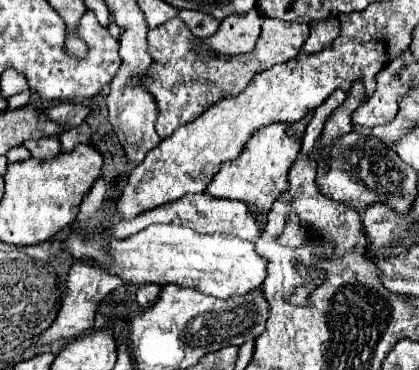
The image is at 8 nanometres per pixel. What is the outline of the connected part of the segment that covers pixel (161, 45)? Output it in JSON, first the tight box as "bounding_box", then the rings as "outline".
{"bounding_box":[138,19,310,139],"outline":[[[170,19],[158,29],[148,31],[148,53],[152,57],[152,65],[146,73],[138,75],[142,87],[154,97],[158,107],[158,119],[156,119],[156,133],[166,139],[178,129],[178,125],[192,121],[198,117],[198,113],[204,113],[214,101],[226,95],[240,93],[250,83],[250,77],[254,73],[266,71],[272,65],[286,63],[294,59],[304,45],[304,41],[310,35],[310,27],[302,23],[284,23],[274,19],[262,21],[262,33],[254,47],[254,51],[244,55],[226,55],[226,57],[214,57],[208,51],[194,53],[192,41],[194,35],[188,31],[188,27],[180,19]]]}

